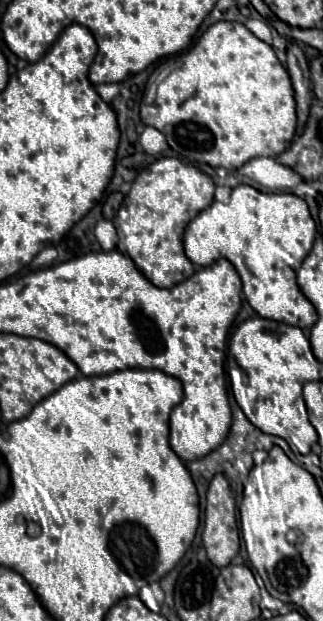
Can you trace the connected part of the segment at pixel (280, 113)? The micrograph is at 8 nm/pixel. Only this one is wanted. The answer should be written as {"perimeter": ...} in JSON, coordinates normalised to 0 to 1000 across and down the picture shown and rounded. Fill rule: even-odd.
{"perimeter":[[[715,34],[659,37],[616,66],[554,92],[554,108],[492,134],[480,166],[437,169],[437,192],[449,201],[498,208],[523,237],[554,250],[709,275],[746,272],[746,266],[783,253],[858,253],[901,233],[920,208],[895,118],[864,101],[839,72],[796,63],[752,37]]]}

